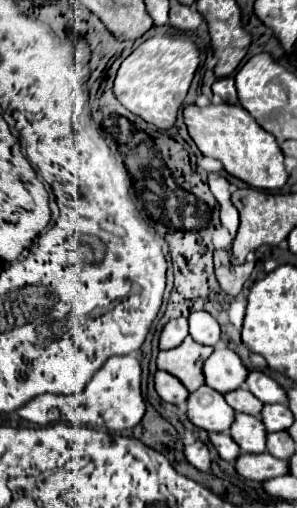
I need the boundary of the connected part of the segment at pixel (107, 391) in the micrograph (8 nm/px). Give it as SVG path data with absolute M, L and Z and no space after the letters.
M126 354L120 358L108 358L100 372L92 376L86 388L80 394L60 396L60 394L44 394L36 396L32 404L18 410L18 414L34 424L52 424L52 422L70 422L76 426L102 426L114 432L130 430L144 418L146 402L142 398L142 368L136 354Z

